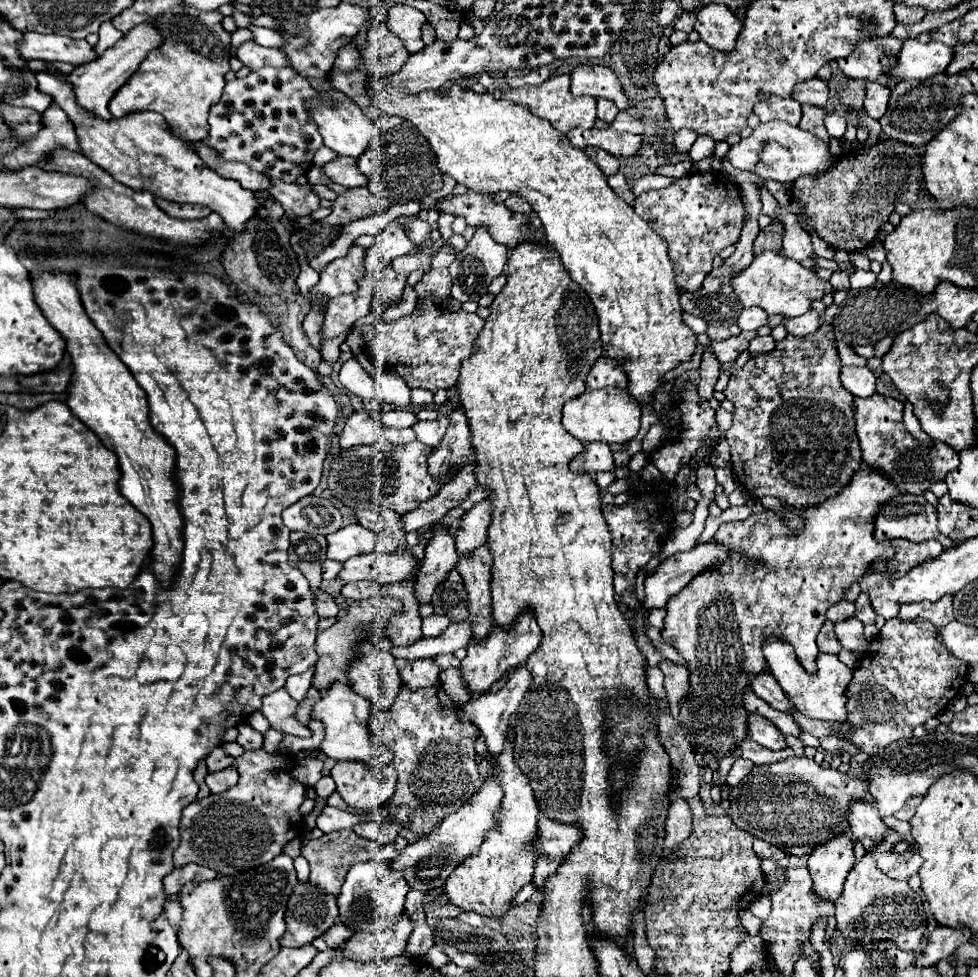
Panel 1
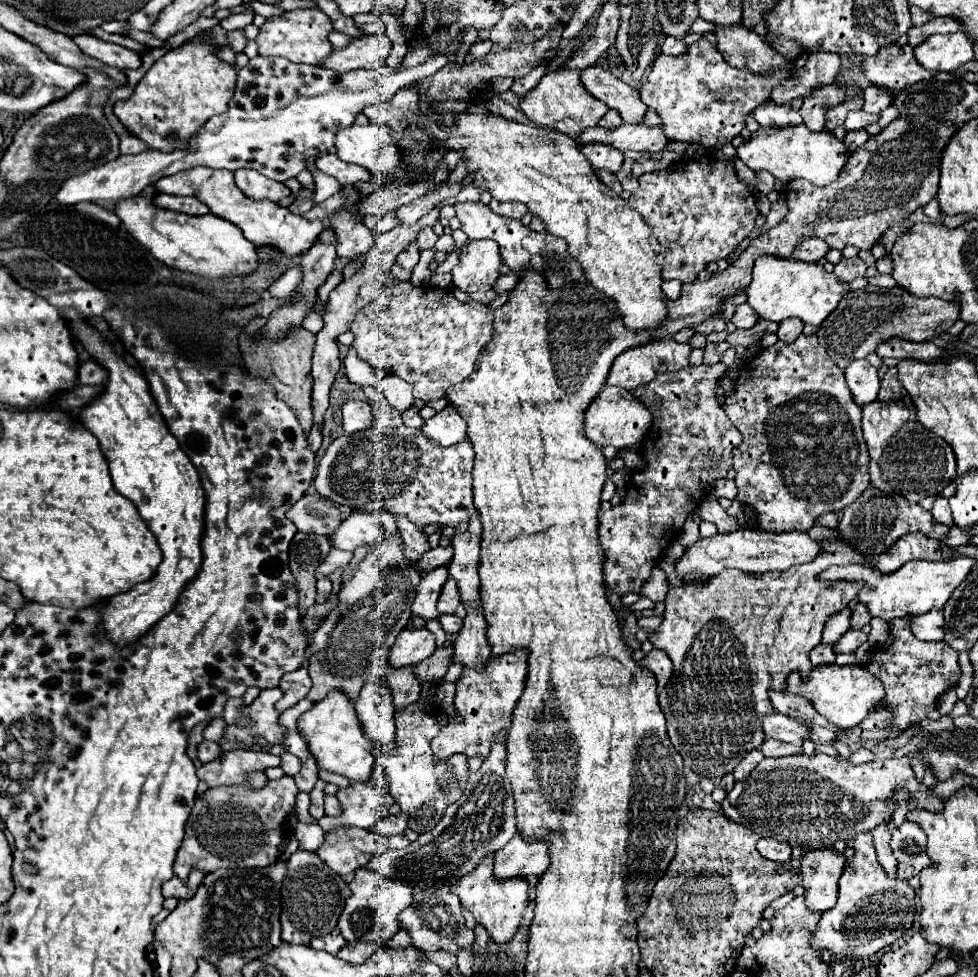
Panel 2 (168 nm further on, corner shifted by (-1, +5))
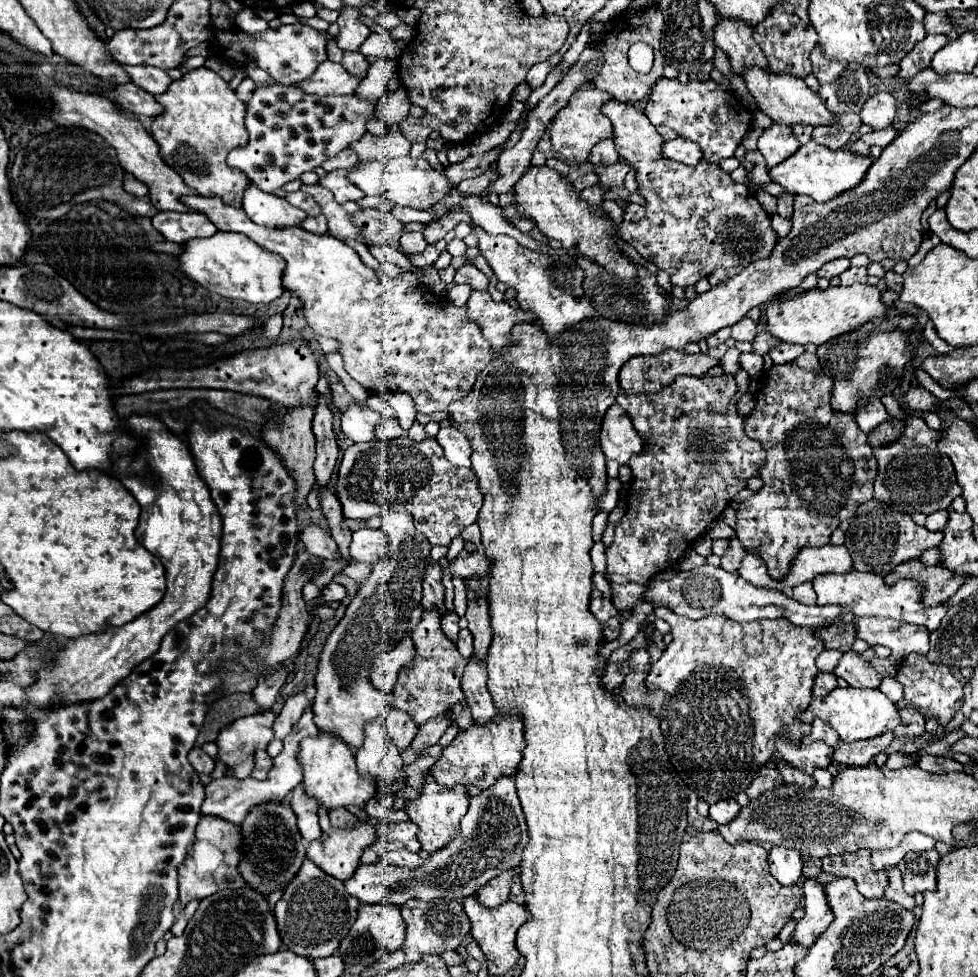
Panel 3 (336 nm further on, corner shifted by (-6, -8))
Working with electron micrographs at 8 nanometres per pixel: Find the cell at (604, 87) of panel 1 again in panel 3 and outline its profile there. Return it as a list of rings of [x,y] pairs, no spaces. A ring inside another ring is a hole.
[[[609,100],[603,104],[601,112],[613,122],[613,136],[617,144],[617,152],[621,158],[625,158],[631,167],[636,170],[638,191],[647,200],[643,206],[629,204],[627,214],[629,218],[623,218],[619,232],[627,244],[631,244],[645,260],[653,262],[659,270],[669,274],[669,280],[673,286],[695,286],[701,278],[709,276],[717,268],[731,268],[731,266],[747,266],[749,262],[757,258],[765,258],[775,248],[777,236],[771,230],[771,218],[757,202],[755,194],[745,188],[743,184],[737,184],[731,180],[729,172],[721,170],[719,164],[699,162],[695,166],[683,166],[679,162],[663,160],[661,144],[663,138],[655,130],[655,126],[649,122],[649,118],[639,112],[635,106],[619,100]]]

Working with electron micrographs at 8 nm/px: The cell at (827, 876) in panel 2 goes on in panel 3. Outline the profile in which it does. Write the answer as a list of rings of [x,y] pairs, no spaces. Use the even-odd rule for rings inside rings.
[[[815,876],[805,880],[803,896],[805,896],[805,916],[797,922],[791,940],[803,946],[811,946],[819,938],[819,934],[829,928],[835,916],[825,896],[825,884],[821,884]]]

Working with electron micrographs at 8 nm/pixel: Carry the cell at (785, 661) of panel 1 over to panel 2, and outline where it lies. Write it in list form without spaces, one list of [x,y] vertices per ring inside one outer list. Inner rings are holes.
[[[822,665],[810,673],[810,681],[806,683],[798,673],[792,673],[786,679],[786,691],[810,699],[816,711],[840,729],[852,729],[858,723],[862,723],[864,717],[870,711],[874,711],[884,699],[884,685],[862,665],[846,665],[846,667]]]

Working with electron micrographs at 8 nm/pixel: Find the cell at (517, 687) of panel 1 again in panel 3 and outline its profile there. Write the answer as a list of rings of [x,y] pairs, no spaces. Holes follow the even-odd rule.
[[[501,776],[491,788],[471,796],[469,812],[461,818],[461,832],[443,848],[433,852],[427,860],[425,878],[415,878],[415,870],[391,864],[359,866],[355,874],[345,880],[345,890],[367,904],[405,904],[407,900],[461,900],[483,888],[491,878],[521,864],[521,854],[527,846],[527,826],[521,804],[515,792],[513,776]]]

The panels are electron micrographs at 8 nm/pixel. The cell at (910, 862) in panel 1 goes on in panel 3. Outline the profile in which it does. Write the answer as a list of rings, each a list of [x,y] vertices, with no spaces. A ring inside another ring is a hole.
[[[937,850],[927,852],[909,852],[897,868],[903,874],[905,892],[915,896],[919,892],[935,890],[935,866],[939,862]]]

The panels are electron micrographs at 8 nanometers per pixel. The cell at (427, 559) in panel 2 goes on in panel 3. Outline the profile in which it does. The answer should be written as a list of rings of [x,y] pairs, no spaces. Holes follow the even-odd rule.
[[[461,550],[459,556],[449,562],[447,570],[451,576],[459,576],[459,578],[469,578],[473,574],[487,576],[489,574],[489,560],[485,560],[483,552],[469,554],[467,550]]]

